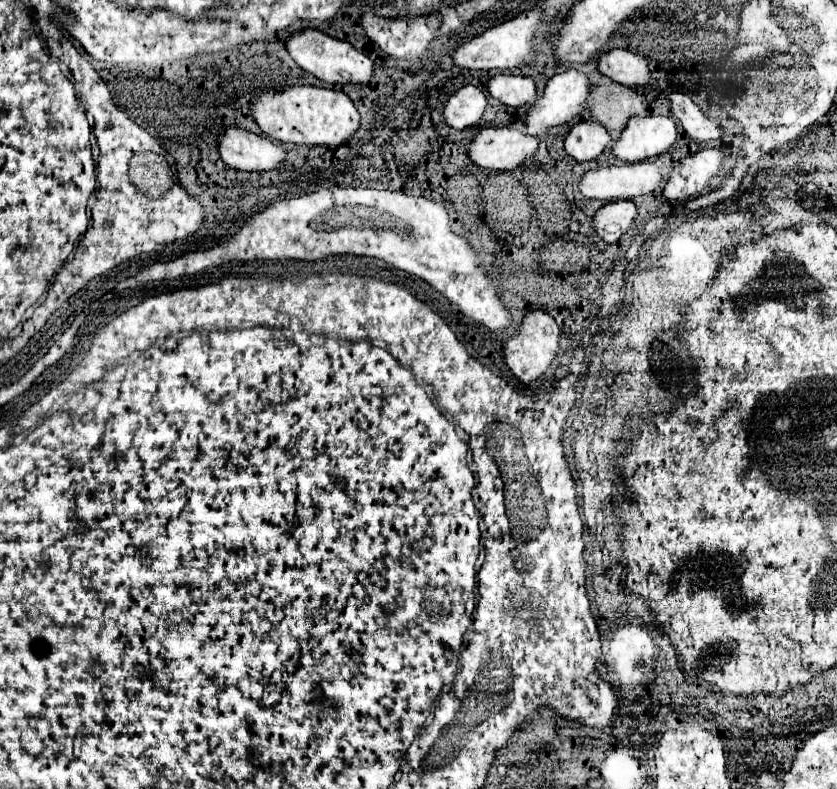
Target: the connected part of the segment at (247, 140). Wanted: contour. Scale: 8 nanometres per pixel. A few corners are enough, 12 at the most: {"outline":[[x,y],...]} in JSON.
{"outline":[[241,128],[225,130],[227,166],[267,172],[287,162],[283,146]]}

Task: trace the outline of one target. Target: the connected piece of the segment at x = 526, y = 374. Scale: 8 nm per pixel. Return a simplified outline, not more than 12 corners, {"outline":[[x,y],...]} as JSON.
{"outline":[[533,310],[505,342],[505,362],[535,382],[559,354],[553,316]]}

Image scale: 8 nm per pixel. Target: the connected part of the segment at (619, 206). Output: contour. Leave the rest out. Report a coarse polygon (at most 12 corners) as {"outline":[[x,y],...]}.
{"outline":[[631,200],[605,204],[595,230],[617,242],[637,218]]}

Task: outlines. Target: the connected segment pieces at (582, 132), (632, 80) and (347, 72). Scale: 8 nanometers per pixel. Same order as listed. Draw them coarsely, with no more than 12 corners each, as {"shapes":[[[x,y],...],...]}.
{"shapes":[[[579,122],[565,136],[565,152],[595,160],[611,134],[595,122]],[[629,50],[601,54],[597,66],[629,88],[647,88],[649,62]],[[305,30],[291,58],[329,84],[369,84],[375,62],[349,42]]]}

